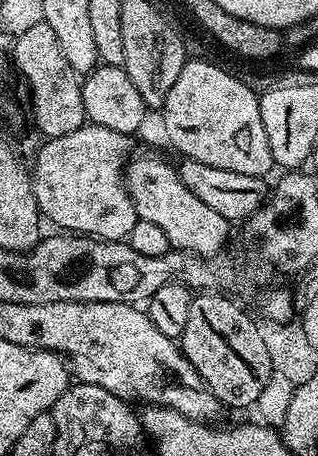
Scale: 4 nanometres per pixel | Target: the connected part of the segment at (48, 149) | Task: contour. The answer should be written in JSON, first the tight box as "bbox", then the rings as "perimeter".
{"bbox":[33,122,140,241],"perimeter":[[[90,122],[73,130],[73,134],[44,139],[35,156],[35,168],[33,164],[33,183],[40,217],[47,219],[48,216],[59,227],[56,229],[67,234],[89,236],[96,240],[126,241],[129,230],[133,230],[135,223],[140,220],[127,192],[125,179],[125,169],[132,155],[131,142],[131,136],[117,134],[117,130],[105,130],[105,126]]]}

